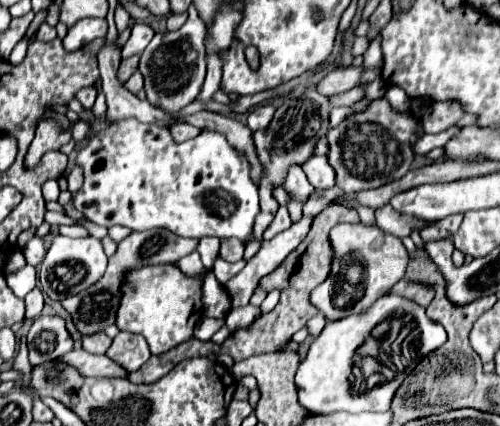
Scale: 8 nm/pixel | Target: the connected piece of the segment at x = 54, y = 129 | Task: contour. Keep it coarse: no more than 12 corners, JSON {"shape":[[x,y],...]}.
{"shape":[[53,120],[37,126],[35,140],[25,156],[33,168],[49,150],[59,150],[71,140]]}

